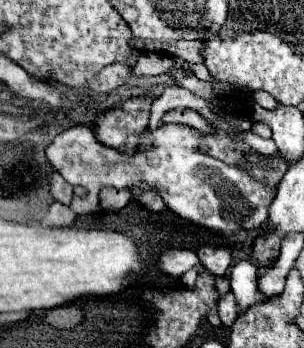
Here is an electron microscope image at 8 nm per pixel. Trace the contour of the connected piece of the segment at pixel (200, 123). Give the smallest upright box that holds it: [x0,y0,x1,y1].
[162,110,212,134]

